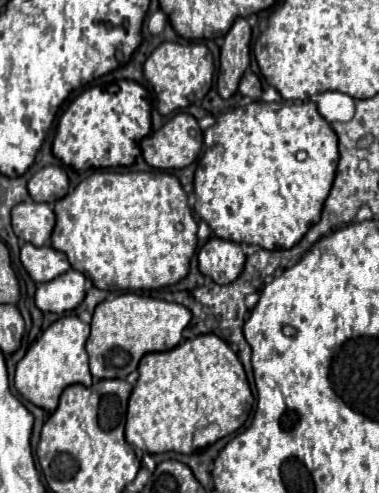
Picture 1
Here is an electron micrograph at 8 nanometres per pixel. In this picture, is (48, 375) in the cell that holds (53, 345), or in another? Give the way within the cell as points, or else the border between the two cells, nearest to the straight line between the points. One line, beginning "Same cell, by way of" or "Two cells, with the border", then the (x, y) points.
Same cell, by way of (48, 354), (50, 374)

